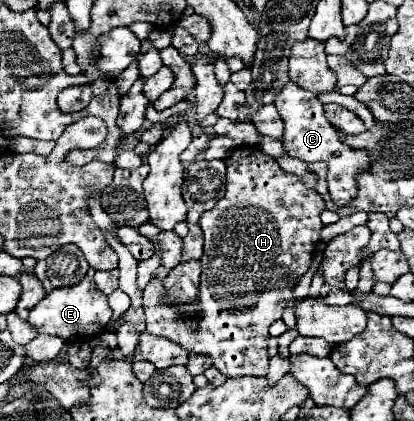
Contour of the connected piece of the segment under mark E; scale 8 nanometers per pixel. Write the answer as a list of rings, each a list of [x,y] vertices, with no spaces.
[[[85,276],[79,284],[69,288],[55,288],[49,292],[29,314],[29,322],[37,328],[39,334],[55,334],[63,338],[67,344],[69,340],[79,340],[81,343],[88,341],[106,327],[112,316],[108,299],[101,294],[94,280]]]

